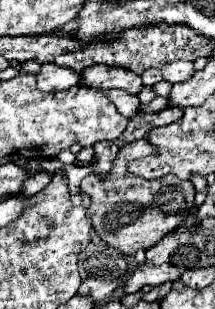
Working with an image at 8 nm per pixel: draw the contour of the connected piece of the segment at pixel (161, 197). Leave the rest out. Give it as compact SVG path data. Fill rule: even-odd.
M147 140L129 142L119 150L111 170L105 176L89 174L81 180L81 190L91 198L89 212L93 216L93 228L97 236L127 256L133 256L139 248L147 250L153 244L157 244L163 236L181 226L193 210L195 188L191 180L179 180L177 176L145 180L133 176L127 170L131 160L139 160L151 154L157 154L157 150Z

